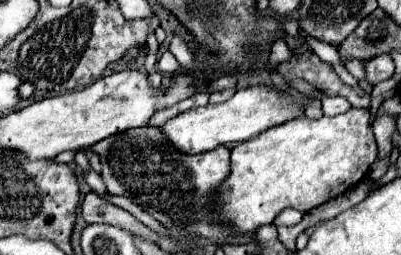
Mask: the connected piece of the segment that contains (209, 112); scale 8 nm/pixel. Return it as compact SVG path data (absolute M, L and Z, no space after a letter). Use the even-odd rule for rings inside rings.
M253 86L237 90L235 96L223 104L207 104L203 108L191 108L187 112L181 112L175 118L167 120L165 126L159 126L159 130L165 132L167 140L181 154L201 154L213 150L219 144L235 144L241 140L251 140L257 134L265 132L267 128L299 116L303 116L303 102L291 100L287 92L275 88Z

